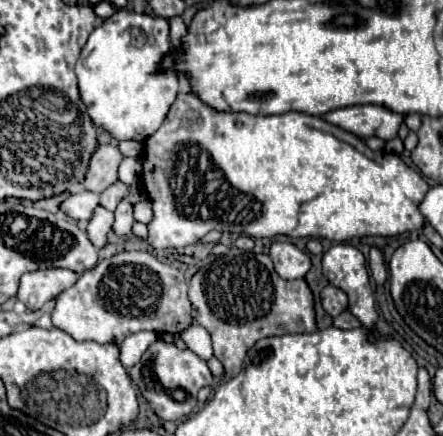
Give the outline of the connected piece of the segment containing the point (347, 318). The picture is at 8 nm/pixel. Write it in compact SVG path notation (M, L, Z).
M343 311L339 317L333 319L333 327L337 327L337 329L353 329L353 327L359 327L359 325L361 323L357 319L353 321L353 315L349 311Z

